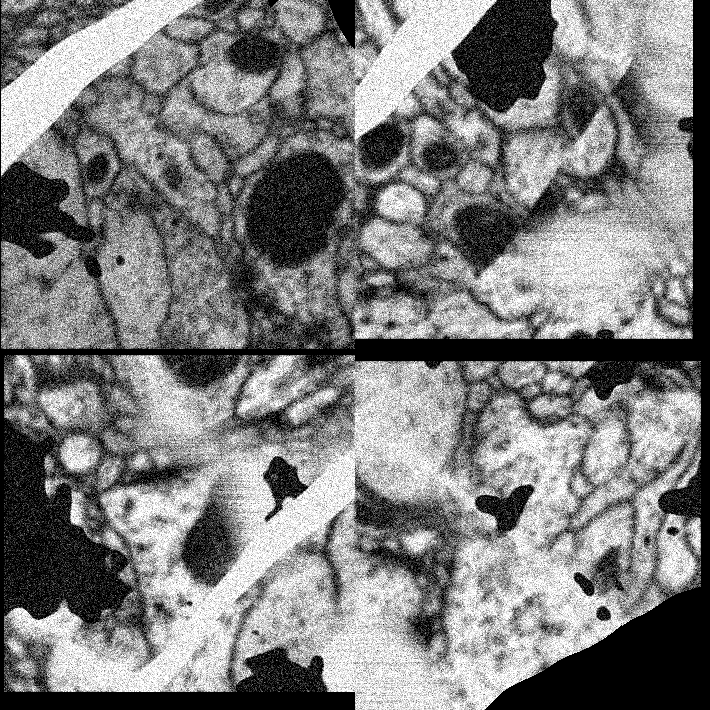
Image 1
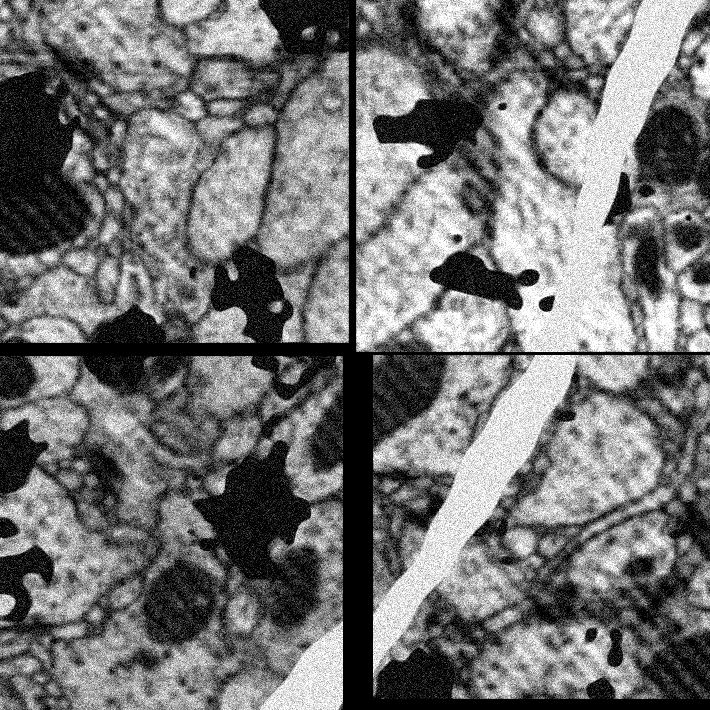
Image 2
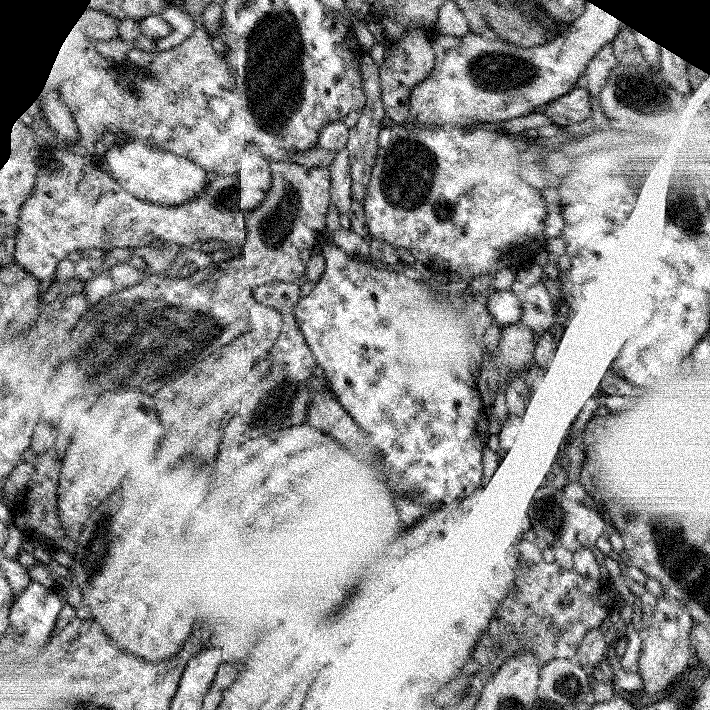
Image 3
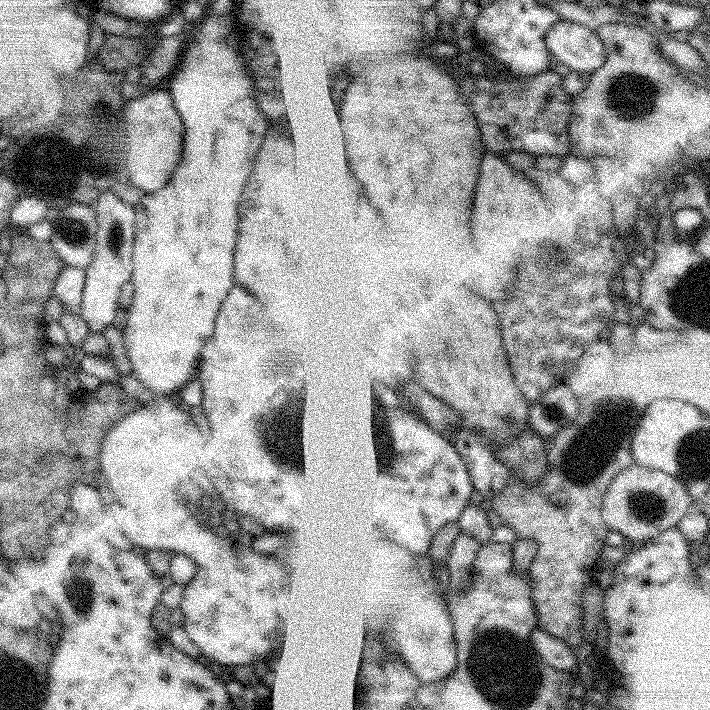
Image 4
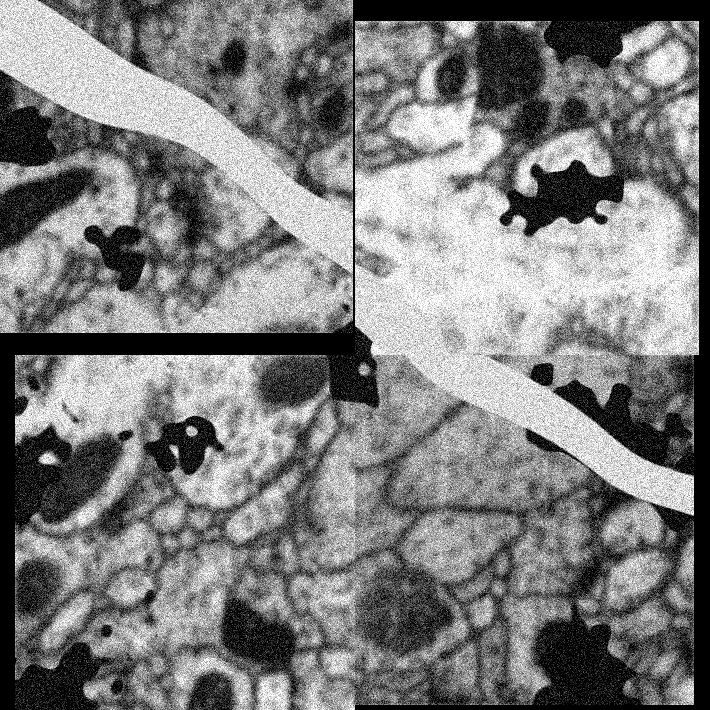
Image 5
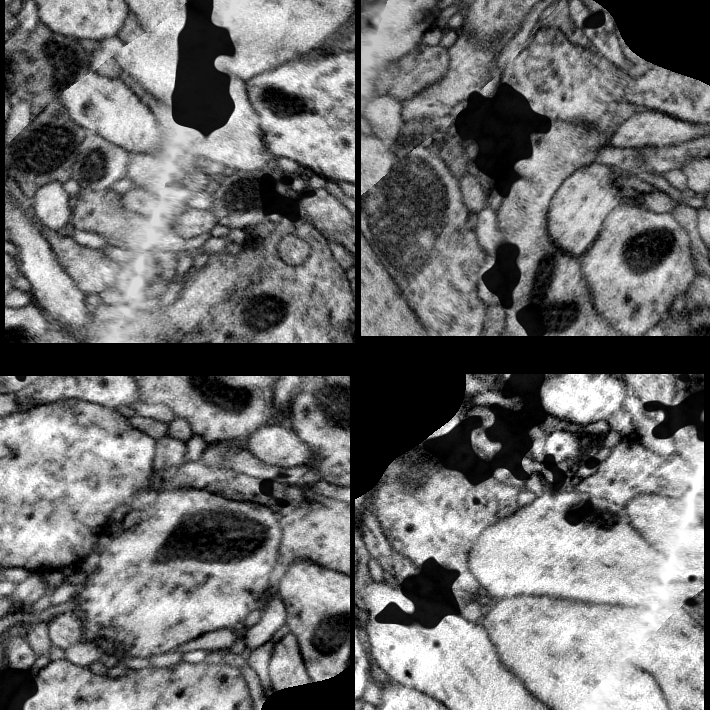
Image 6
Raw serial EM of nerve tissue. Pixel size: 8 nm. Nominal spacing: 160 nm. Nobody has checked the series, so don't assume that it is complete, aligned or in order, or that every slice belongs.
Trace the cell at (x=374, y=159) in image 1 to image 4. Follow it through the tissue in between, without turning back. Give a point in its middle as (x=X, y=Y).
(x=68, y=287)

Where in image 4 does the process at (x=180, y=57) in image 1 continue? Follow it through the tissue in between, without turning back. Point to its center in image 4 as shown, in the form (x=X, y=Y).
(x=639, y=502)

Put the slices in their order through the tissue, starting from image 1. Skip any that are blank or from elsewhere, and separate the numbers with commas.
1, 2, 4, 5, 6, 3

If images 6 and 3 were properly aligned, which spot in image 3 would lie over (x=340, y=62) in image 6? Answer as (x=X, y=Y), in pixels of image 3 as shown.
(x=363, y=427)

